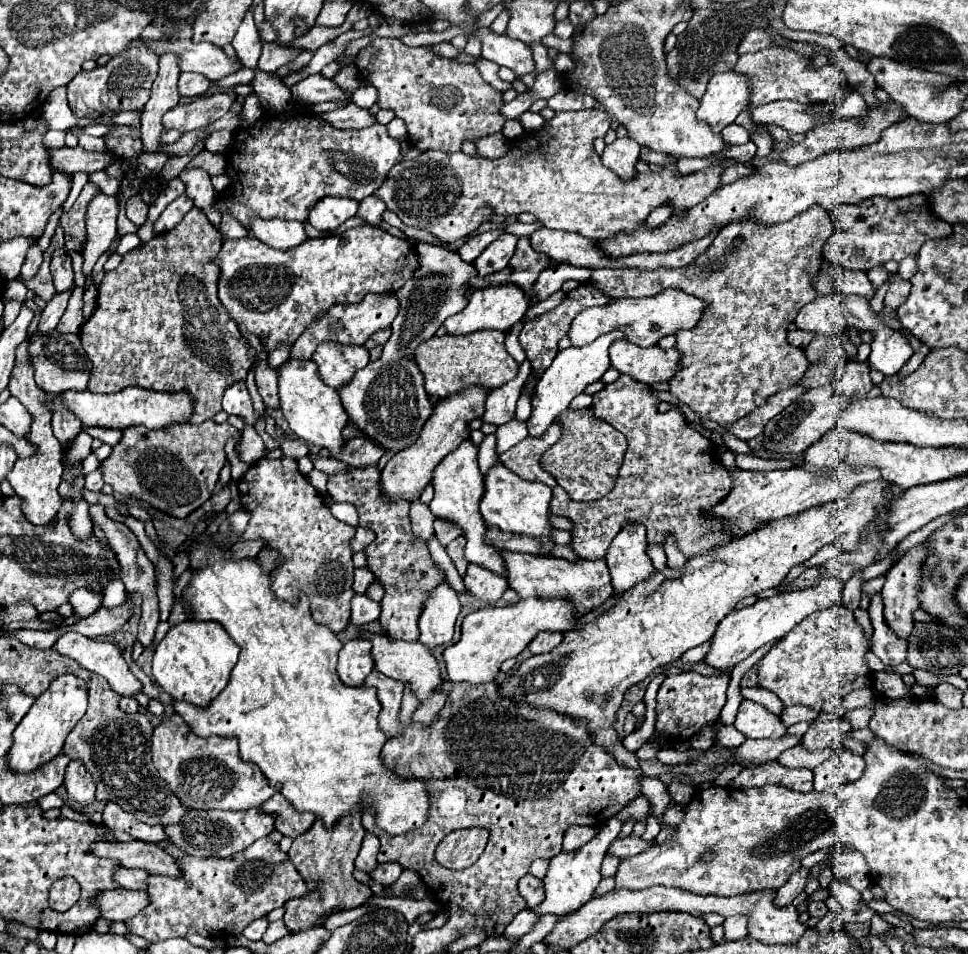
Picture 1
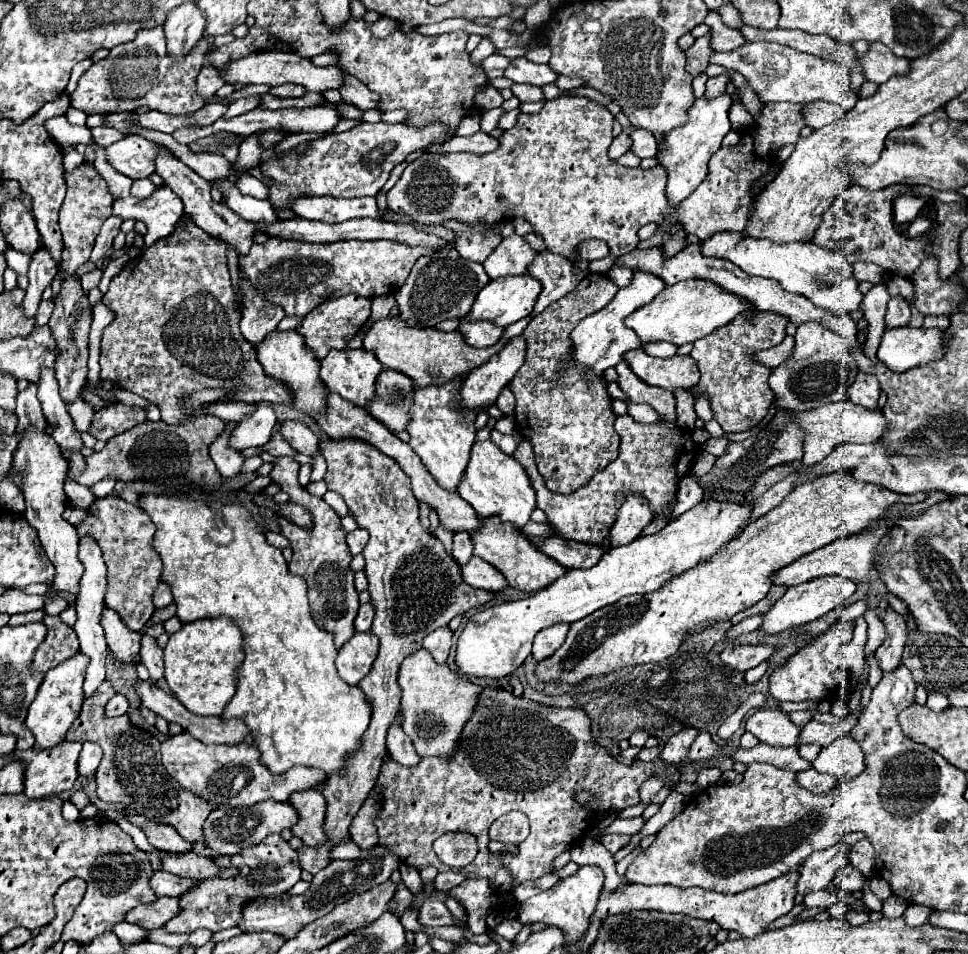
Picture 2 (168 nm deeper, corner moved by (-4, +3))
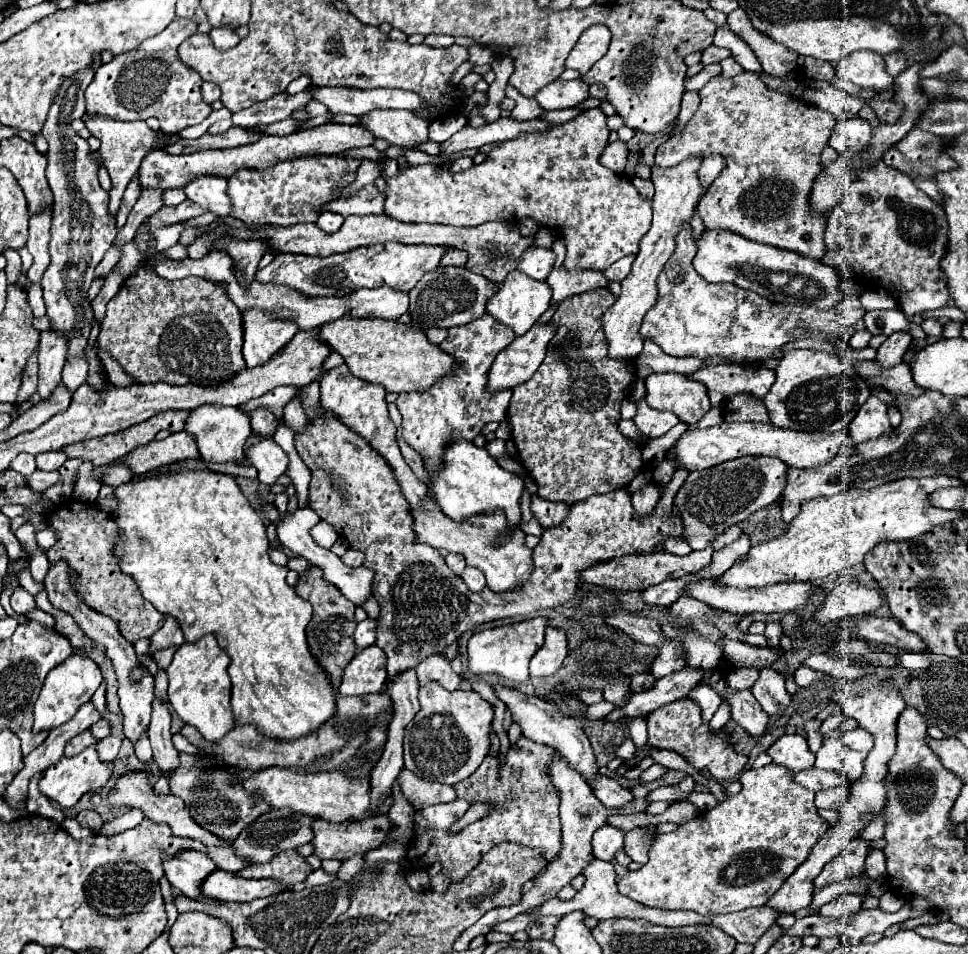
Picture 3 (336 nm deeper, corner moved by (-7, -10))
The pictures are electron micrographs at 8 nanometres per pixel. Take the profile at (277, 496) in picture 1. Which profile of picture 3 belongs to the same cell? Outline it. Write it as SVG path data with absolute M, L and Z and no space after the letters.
M312 567L306 575L300 575L300 581L296 585L296 593L314 607L312 619L310 619L310 623L306 627L308 647L310 647L312 657L316 657L316 663L330 677L332 687L336 691L340 681L342 681L344 667L356 655L356 645L354 645L354 637L352 637L354 635L354 627L356 627L356 619L354 619L356 605L352 601L348 601L334 585L324 581L322 579L322 571L318 567Z

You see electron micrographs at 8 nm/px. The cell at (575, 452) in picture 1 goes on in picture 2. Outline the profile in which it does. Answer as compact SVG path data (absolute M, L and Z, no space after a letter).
M589 274L585 280L577 284L577 288L569 294L565 294L561 300L549 304L541 314L533 316L527 324L523 336L527 340L527 356L515 378L511 380L511 392L515 394L515 426L521 432L525 440L533 444L535 450L535 462L539 472L543 474L547 488L557 494L569 494L581 488L581 484L587 484L601 468L609 466L613 460L617 460L619 452L619 436L613 430L615 412L611 410L611 398L607 394L607 382L603 376L595 376L587 368L569 368L569 372L557 372L557 364L561 364L561 356L569 352L571 346L571 330L589 314L601 310L613 296L617 294L617 286L603 274Z

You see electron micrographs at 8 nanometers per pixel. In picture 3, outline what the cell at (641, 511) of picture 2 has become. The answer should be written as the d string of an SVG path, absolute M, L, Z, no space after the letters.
M648 483L648 485L644 485L644 489L632 493L632 507L640 515L642 513L648 515L648 513L654 511L658 499L660 499L660 485L658 483Z

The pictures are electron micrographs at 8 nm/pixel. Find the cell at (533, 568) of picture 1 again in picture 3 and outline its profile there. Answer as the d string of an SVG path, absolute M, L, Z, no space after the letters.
M426 499L420 509L410 507L410 513L414 517L416 541L432 545L434 549L464 555L466 565L478 567L486 575L486 583L492 591L508 591L528 581L532 573L532 549L524 545L526 535L508 525L504 513L484 513L484 517L472 517L472 521L452 521L450 517L444 517L430 499Z

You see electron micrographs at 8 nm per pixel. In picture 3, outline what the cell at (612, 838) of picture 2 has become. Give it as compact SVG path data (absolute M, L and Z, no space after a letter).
M602 825L600 829L596 829L592 845L594 845L594 857L596 859L612 861L616 851L624 845L624 831L610 827L610 825Z

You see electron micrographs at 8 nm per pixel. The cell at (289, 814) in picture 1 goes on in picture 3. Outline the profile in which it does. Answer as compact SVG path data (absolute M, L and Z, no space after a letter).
M372 817L366 821L344 821L330 823L316 819L312 825L314 831L314 853L320 859L338 859L344 861L356 853L368 853L388 843L388 831L392 821L388 817Z

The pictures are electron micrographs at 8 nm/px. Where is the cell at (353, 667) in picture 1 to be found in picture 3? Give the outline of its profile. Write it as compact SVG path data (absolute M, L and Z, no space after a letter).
M370 645L362 649L350 665L344 669L340 695L370 695L380 693L386 683L386 657L376 647Z

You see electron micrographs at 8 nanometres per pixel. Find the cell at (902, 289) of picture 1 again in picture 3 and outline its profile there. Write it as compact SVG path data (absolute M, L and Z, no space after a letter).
M906 332L892 333L878 349L876 361L880 361L880 365L898 365L910 347L910 341L912 337Z

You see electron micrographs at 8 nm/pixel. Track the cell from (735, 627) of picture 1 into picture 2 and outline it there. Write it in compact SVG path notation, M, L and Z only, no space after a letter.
M825 576L825 578L817 578L817 580L809 580L805 584L797 584L797 588L789 588L775 604L771 604L763 614L763 624L759 626L759 630L763 634L779 634L783 630L807 624L811 620L821 618L825 612L829 612L831 608L839 606L841 602L845 602L853 592L855 592L855 584L849 578L841 578L841 576Z

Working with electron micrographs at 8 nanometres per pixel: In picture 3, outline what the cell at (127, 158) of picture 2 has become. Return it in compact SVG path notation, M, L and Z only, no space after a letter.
M328 123L304 131L296 131L292 135L284 137L268 137L262 135L260 141L254 141L250 145L234 147L234 149L214 149L214 151L198 151L192 155L168 155L164 149L158 149L144 157L140 165L140 185L146 189L180 189L182 185L188 185L194 177L214 173L220 177L230 177L242 167L254 167L254 169L266 169L276 165L276 161L284 161L288 157L300 157L300 155L320 155L320 153L342 153L356 147L370 147L374 145L376 135L360 125L340 125L340 123Z

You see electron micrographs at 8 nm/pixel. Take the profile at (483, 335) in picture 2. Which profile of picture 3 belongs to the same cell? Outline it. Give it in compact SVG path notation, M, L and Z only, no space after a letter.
M484 315L478 321L472 321L468 325L458 325L448 329L448 337L440 343L444 353L452 355L458 363L452 373L444 375L436 385L432 385L426 391L416 393L400 393L396 399L396 407L402 413L402 429L404 439L408 445L412 445L424 459L426 469L438 471L442 467L442 451L444 445L454 437L462 437L466 441L472 441L480 429L490 421L502 421L508 411L508 403L512 397L510 389L504 389L502 393L488 393L488 371L494 363L496 355L508 347L516 335L512 329L504 327L504 323L496 321L492 315Z

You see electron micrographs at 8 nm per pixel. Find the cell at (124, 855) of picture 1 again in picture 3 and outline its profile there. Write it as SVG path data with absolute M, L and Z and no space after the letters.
M214 871L208 875L208 881L202 883L202 891L206 897L214 897L220 901L254 901L260 897L270 897L278 895L284 891L280 881L276 879L242 879L236 873L228 871Z

